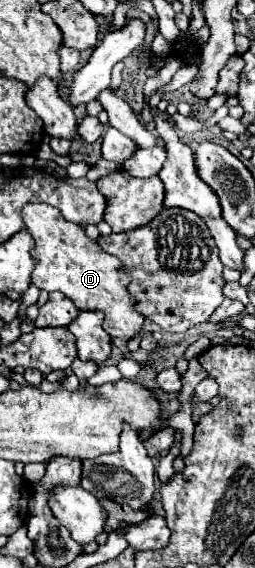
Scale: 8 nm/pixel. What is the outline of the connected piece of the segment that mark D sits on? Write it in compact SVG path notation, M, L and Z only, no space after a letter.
M26 204L22 208L22 216L26 230L36 242L36 248L32 250L32 258L36 260L32 282L46 292L60 290L80 310L102 310L106 314L104 330L112 338L136 338L142 330L144 318L136 310L132 294L126 290L130 276L120 270L122 262L102 252L100 246L84 234L82 226L74 226L74 222L64 220L62 214L48 204Z

